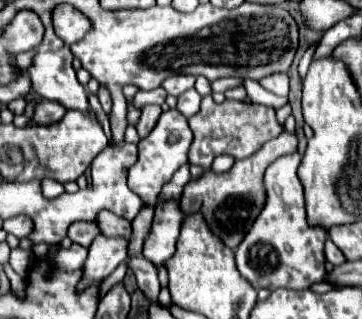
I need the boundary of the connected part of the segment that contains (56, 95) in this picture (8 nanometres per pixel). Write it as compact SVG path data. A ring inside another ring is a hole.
M69 48L37 52L27 74L43 100L61 102L67 110L89 110L85 88L79 84L71 62Z

